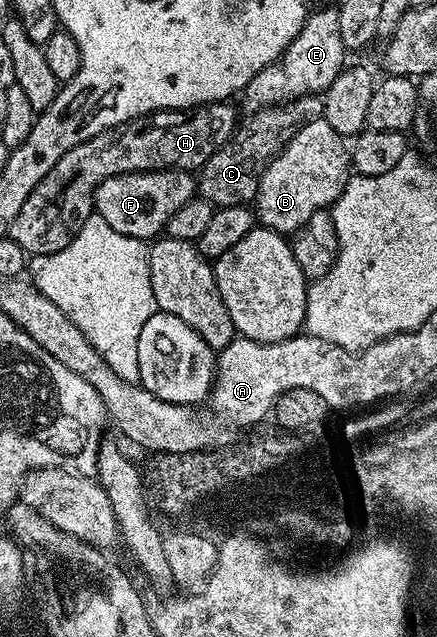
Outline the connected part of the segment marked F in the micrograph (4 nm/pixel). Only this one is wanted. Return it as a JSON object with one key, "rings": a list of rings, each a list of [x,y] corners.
{"rings":[[[153,169],[147,173],[125,173],[112,179],[104,179],[96,187],[94,212],[103,216],[113,230],[146,243],[157,238],[165,230],[168,219],[172,219],[172,215],[176,215],[176,211],[180,211],[180,207],[184,207],[184,203],[188,203],[188,199],[192,199],[195,195],[195,174],[185,169]]]}

